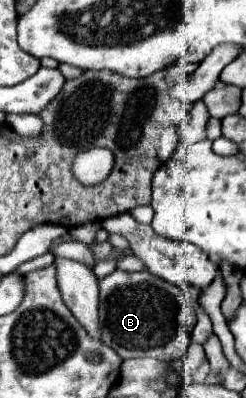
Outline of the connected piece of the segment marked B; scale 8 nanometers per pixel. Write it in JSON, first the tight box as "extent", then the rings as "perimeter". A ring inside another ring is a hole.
{"extent":[99,271,197,361],"perimeter":[[[113,271],[111,275],[99,279],[99,289],[101,341],[107,347],[115,349],[121,359],[155,357],[161,361],[173,361],[185,357],[185,351],[191,341],[191,331],[197,323],[187,291],[165,283],[163,279],[147,271]],[[167,319],[177,321],[165,323]]]}

